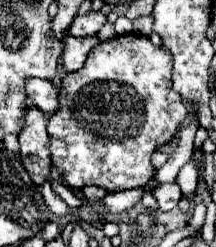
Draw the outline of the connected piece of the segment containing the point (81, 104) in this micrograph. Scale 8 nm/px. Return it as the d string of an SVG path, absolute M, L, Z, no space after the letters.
M132 32L114 36L110 42L96 44L90 50L84 66L78 72L62 78L58 100L60 108L48 120L52 164L58 168L62 182L76 190L92 184L102 186L108 192L146 186L154 174L152 154L170 144L188 114L180 94L172 90L170 78L172 56L162 46L154 46L146 36Z

